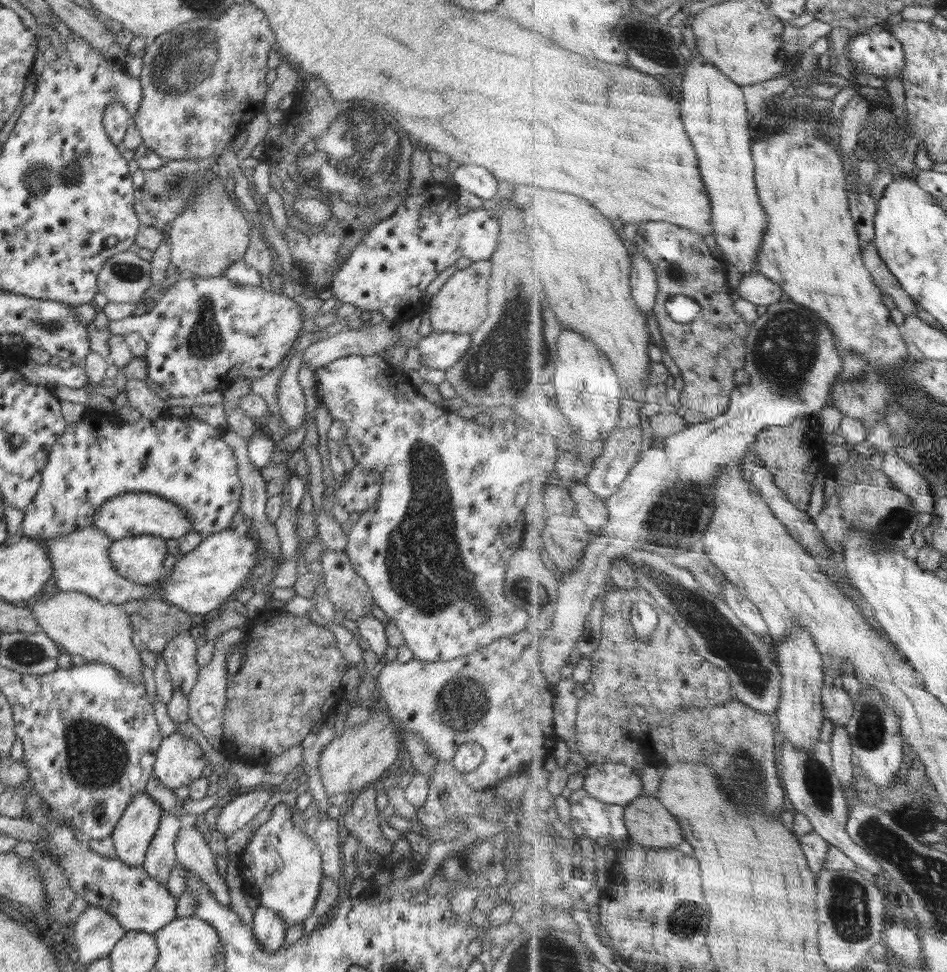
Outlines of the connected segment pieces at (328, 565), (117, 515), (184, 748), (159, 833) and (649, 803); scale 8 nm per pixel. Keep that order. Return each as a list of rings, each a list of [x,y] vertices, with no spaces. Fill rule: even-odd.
[[[324,547],[321,554],[320,564],[324,571],[325,587],[328,589],[327,598],[334,604],[336,612],[341,613],[344,620],[353,622],[366,618],[366,615],[372,615],[371,604],[376,604],[376,601],[374,601],[368,585],[364,583],[364,579],[356,575],[356,572],[352,570],[352,565],[350,565],[350,560],[347,556],[328,547]]]
[[[125,492],[124,494],[119,494],[115,498],[103,502],[95,510],[95,514],[93,514],[91,519],[93,520],[92,525],[99,528],[112,541],[140,535],[156,535],[165,541],[168,538],[178,540],[181,536],[191,532],[191,518],[179,504],[148,492]]]
[[[171,733],[160,741],[153,774],[164,786],[174,790],[189,785],[208,773],[207,759],[197,741],[182,733]]]
[[[163,812],[142,864],[149,877],[164,886],[172,869],[180,865],[175,853],[176,837],[180,831],[179,817]]]
[[[643,794],[627,805],[630,839],[654,848],[677,849],[685,838],[678,817],[656,795]]]

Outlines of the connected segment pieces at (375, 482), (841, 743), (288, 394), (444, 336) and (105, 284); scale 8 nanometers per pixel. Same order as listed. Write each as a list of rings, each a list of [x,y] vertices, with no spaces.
[[[356,462],[350,477],[342,482],[337,493],[331,493],[331,498],[340,500],[349,513],[364,512],[377,501],[380,487],[381,472],[363,468]]]
[[[838,727],[834,730],[831,745],[835,758],[835,771],[841,778],[844,790],[851,789],[855,779],[856,767],[855,752],[850,733],[846,727]]]
[[[303,350],[294,354],[283,372],[277,390],[280,414],[292,431],[299,428],[305,418],[305,399],[298,383],[298,372],[302,367]]]
[[[432,331],[417,343],[422,366],[426,369],[451,369],[470,348],[471,335]]]
[[[134,248],[107,258],[97,276],[97,292],[106,296],[109,302],[116,304],[142,301],[142,295],[151,284],[151,262],[138,257]]]

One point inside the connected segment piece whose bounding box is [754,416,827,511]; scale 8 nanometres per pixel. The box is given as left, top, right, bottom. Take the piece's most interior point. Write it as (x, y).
(790, 452)

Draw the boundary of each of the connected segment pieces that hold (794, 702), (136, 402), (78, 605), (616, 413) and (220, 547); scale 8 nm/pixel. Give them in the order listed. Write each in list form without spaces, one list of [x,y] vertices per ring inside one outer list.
[[[796,628],[792,634],[780,639],[778,659],[783,672],[782,706],[775,716],[781,728],[782,739],[792,743],[803,751],[811,750],[822,736],[824,728],[824,678],[825,660],[814,636],[806,628]]]
[[[128,379],[126,381],[123,398],[126,398],[130,406],[136,408],[141,416],[148,420],[154,420],[168,408],[165,400],[158,397],[141,379]]]
[[[49,592],[49,598],[38,597],[30,606],[45,633],[60,649],[70,655],[79,654],[90,663],[104,663],[127,676],[133,683],[143,684],[139,650],[132,641],[129,616],[122,606],[104,604],[82,592]]]
[[[564,328],[559,338],[556,366],[554,385],[557,394],[550,404],[566,414],[584,438],[608,440],[619,426],[625,392],[607,352],[581,332]]]
[[[228,527],[204,537],[192,552],[180,556],[166,579],[160,578],[152,585],[152,588],[156,588],[158,599],[180,608],[184,615],[186,611],[206,615],[226,607],[230,595],[246,584],[248,575],[258,561],[256,551],[260,546],[256,538],[249,538],[249,534],[246,530]]]

